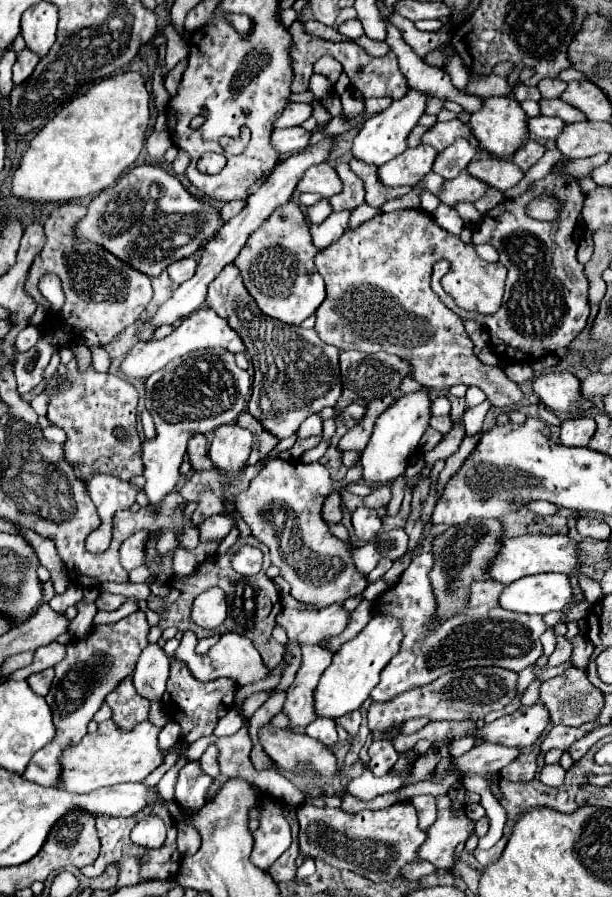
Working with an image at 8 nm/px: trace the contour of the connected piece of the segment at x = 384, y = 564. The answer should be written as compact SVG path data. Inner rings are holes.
M381 558L379 564L375 566L375 570L373 570L367 578L369 578L371 582L377 582L377 580L379 580L379 578L381 578L381 576L391 568L391 566L393 566L393 560L391 560L391 558Z

